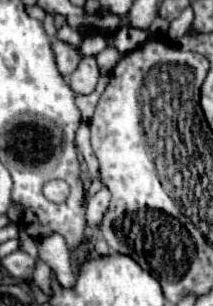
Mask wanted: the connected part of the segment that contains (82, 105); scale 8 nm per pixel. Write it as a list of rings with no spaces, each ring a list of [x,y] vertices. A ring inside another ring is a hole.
[[[100,76],[98,88],[96,88],[92,94],[86,94],[86,96],[80,94],[80,96],[76,96],[76,106],[78,106],[80,114],[82,114],[82,122],[88,122],[88,120],[92,118],[94,108],[96,108],[96,104],[98,104],[98,100],[100,100],[106,84],[108,84],[108,76]]]

